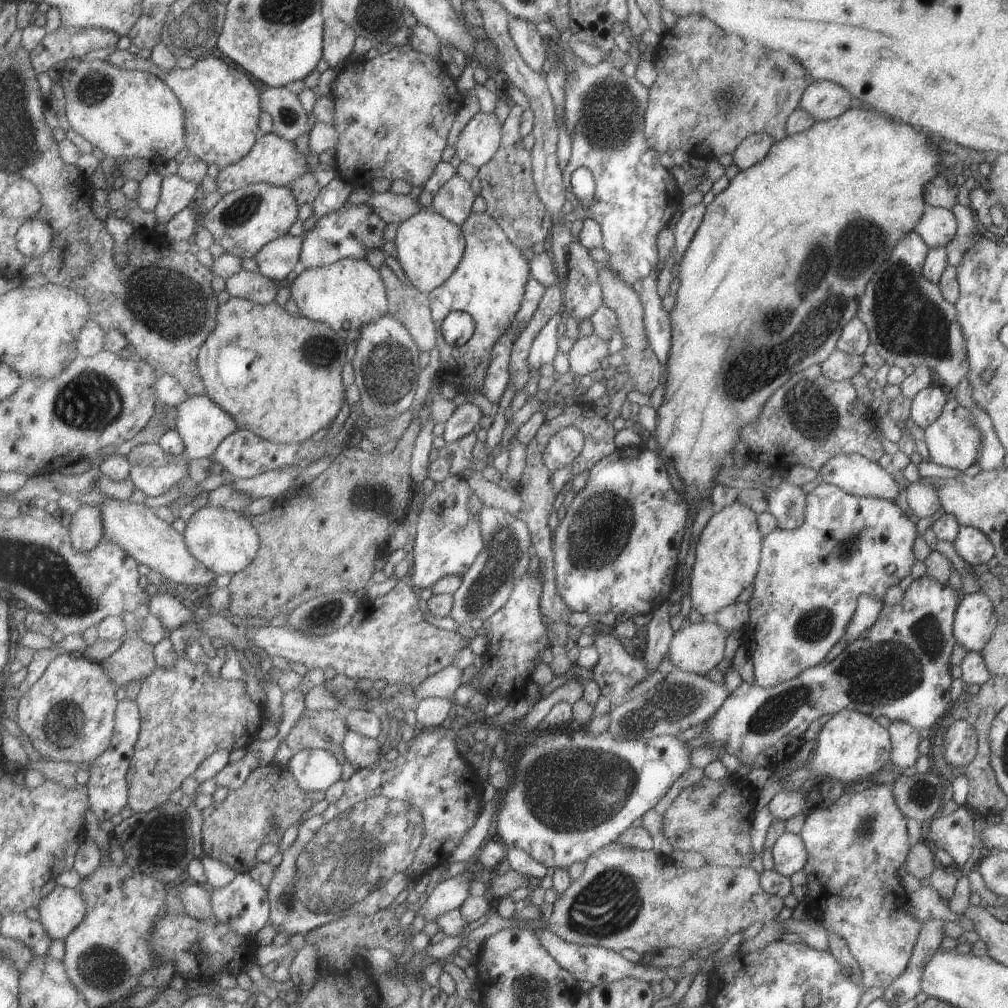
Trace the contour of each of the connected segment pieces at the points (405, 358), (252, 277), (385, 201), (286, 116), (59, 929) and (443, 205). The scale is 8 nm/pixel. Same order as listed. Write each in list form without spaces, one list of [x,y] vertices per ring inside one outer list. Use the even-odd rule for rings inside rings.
[[[387,314],[379,322],[365,326],[362,330],[362,338],[357,342],[356,353],[353,359],[353,370],[355,372],[355,383],[359,388],[362,400],[362,412],[367,417],[377,416],[383,418],[395,418],[403,414],[405,410],[411,408],[415,394],[419,390],[419,376],[421,376],[421,366],[419,366],[419,354],[422,350],[411,336],[407,326],[395,320]]]
[[[242,270],[227,279],[232,297],[243,297],[258,303],[270,303],[277,298],[277,282],[264,274]]]
[[[386,191],[382,194],[376,193],[369,200],[369,204],[388,222],[388,224],[400,225],[409,220],[412,216],[419,214],[423,210],[419,200],[415,196],[397,194]]]
[[[269,87],[262,93],[262,108],[273,118],[273,132],[287,140],[311,134],[309,116],[299,96],[286,87]]]
[[[54,888],[38,906],[39,920],[53,939],[65,939],[78,928],[87,914],[87,905],[78,889]]]
[[[457,174],[433,195],[433,202],[429,210],[433,210],[451,219],[451,222],[463,226],[471,216],[471,208],[477,200],[471,184]]]

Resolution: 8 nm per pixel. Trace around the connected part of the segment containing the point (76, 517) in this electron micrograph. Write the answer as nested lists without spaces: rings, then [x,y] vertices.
[[[81,505],[71,517],[69,529],[75,552],[97,549],[105,537],[103,519],[97,506]]]

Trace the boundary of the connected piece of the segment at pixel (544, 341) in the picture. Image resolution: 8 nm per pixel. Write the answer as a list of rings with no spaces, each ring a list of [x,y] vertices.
[[[557,313],[549,324],[537,335],[533,346],[530,349],[527,362],[531,368],[541,368],[543,364],[553,364],[557,352],[559,352],[559,324],[564,320],[563,313]]]

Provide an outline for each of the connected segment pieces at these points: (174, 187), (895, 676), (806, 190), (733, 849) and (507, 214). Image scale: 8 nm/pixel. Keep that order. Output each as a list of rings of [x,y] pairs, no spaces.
[[[179,174],[169,175],[162,182],[162,193],[156,208],[159,225],[166,225],[176,214],[194,203],[197,183]]]
[[[923,575],[913,579],[905,590],[899,604],[885,605],[880,608],[875,622],[859,634],[859,638],[847,643],[845,648],[830,662],[821,662],[805,669],[795,678],[780,682],[775,686],[763,688],[748,685],[741,681],[711,718],[706,720],[698,736],[703,736],[707,746],[715,751],[735,756],[743,766],[772,769],[789,761],[804,742],[805,728],[822,714],[833,714],[849,709],[872,716],[876,719],[885,716],[890,721],[902,720],[918,731],[920,728],[931,730],[934,722],[942,717],[952,705],[950,698],[951,681],[950,656],[955,639],[952,635],[952,622],[961,594],[956,595],[949,585],[942,585]]]
[[[847,109],[843,111],[843,114],[836,116],[832,119],[827,119],[824,121],[815,121],[807,130],[800,133],[793,133],[792,135],[787,134],[784,139],[780,141],[773,141],[773,144],[769,147],[767,154],[754,165],[747,167],[746,169],[740,170],[729,180],[729,184],[719,193],[714,195],[713,200],[709,205],[706,206],[705,212],[702,216],[702,221],[699,223],[695,234],[692,236],[691,242],[687,245],[685,252],[681,258],[681,262],[678,266],[678,279],[679,287],[674,294],[675,302],[673,308],[668,312],[670,318],[670,329],[671,338],[670,345],[668,346],[668,359],[666,360],[666,365],[664,366],[664,393],[660,406],[656,408],[656,423],[655,428],[651,432],[651,436],[657,442],[659,446],[659,455],[664,462],[669,460],[673,464],[673,468],[677,474],[677,478],[683,483],[683,490],[677,492],[680,499],[686,504],[687,512],[697,512],[701,500],[705,497],[709,497],[711,489],[715,486],[714,479],[718,476],[719,469],[721,467],[727,467],[732,454],[734,452],[735,441],[739,440],[740,434],[738,433],[742,427],[748,425],[749,423],[755,422],[763,405],[767,402],[767,398],[793,374],[793,372],[799,372],[811,365],[820,365],[830,354],[833,349],[836,348],[836,342],[840,337],[842,328],[856,316],[856,310],[859,304],[859,299],[864,293],[864,288],[866,284],[870,281],[871,276],[875,274],[877,267],[887,258],[890,250],[896,245],[896,242],[908,232],[914,230],[916,222],[919,222],[921,213],[927,207],[926,202],[923,198],[923,188],[935,175],[943,173],[941,168],[941,156],[937,153],[939,148],[937,145],[933,145],[929,136],[925,136],[919,128],[913,128],[905,122],[899,122],[899,120],[893,120],[893,118],[887,118],[887,116],[881,116],[879,112],[873,112],[873,110],[862,109]]]
[[[704,775],[695,784],[684,788],[674,801],[663,811],[662,831],[675,850],[700,852],[707,863],[724,867],[747,866],[753,855],[749,843],[749,828],[752,820],[757,790],[747,780],[726,775],[723,779],[712,780]]]
[[[510,104],[507,121],[503,124],[502,145],[493,160],[478,170],[481,182],[480,195],[486,201],[485,212],[489,213],[506,230],[511,242],[521,250],[533,248],[545,242],[553,230],[554,218],[538,193],[534,179],[534,156],[524,142],[522,135],[522,114],[524,108]]]

